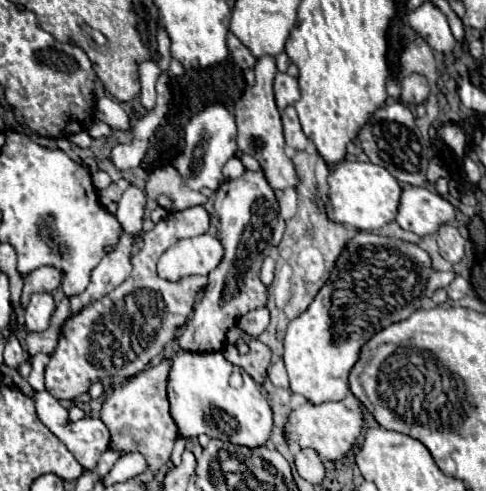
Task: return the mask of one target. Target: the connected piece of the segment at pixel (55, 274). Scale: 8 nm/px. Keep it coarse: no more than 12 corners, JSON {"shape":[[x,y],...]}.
{"shape":[[43,266],[25,276],[23,308],[35,292],[53,292],[63,274]]}

